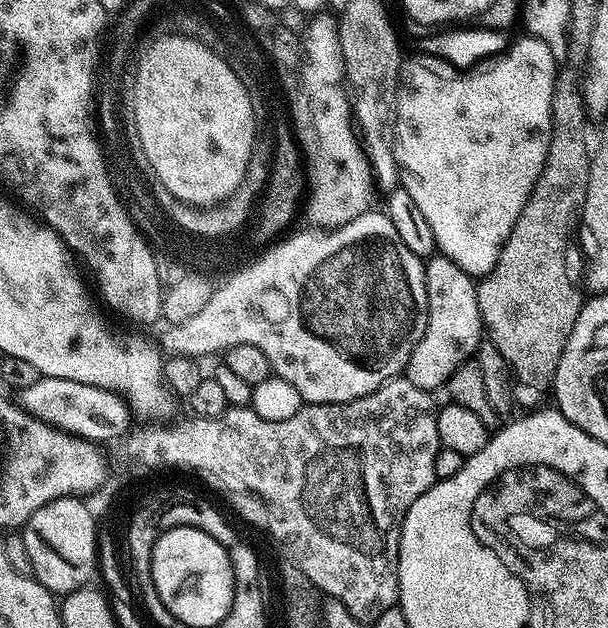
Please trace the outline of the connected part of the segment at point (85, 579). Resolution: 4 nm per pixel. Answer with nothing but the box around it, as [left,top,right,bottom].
[20,496,96,594]

